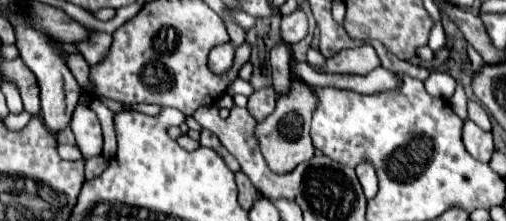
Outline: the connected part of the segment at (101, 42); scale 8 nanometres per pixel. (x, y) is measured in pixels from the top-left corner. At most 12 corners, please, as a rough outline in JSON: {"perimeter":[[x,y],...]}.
{"perimeter":[[95,30],[95,40],[75,46],[89,64],[107,54],[111,36]]}

